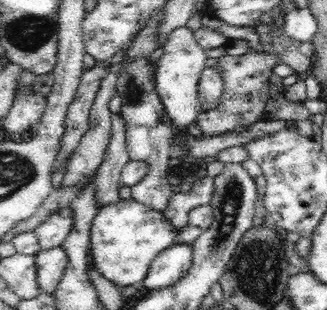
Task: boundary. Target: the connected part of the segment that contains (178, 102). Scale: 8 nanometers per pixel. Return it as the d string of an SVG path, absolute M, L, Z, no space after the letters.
M186 25L172 29L163 48L164 53L156 62L156 72L154 72L155 92L164 107L165 114L168 114L168 118L171 120L170 129L180 132L194 123L202 111L199 104L198 88L200 74L206 68L204 63L207 59L206 50L196 42L194 31Z

